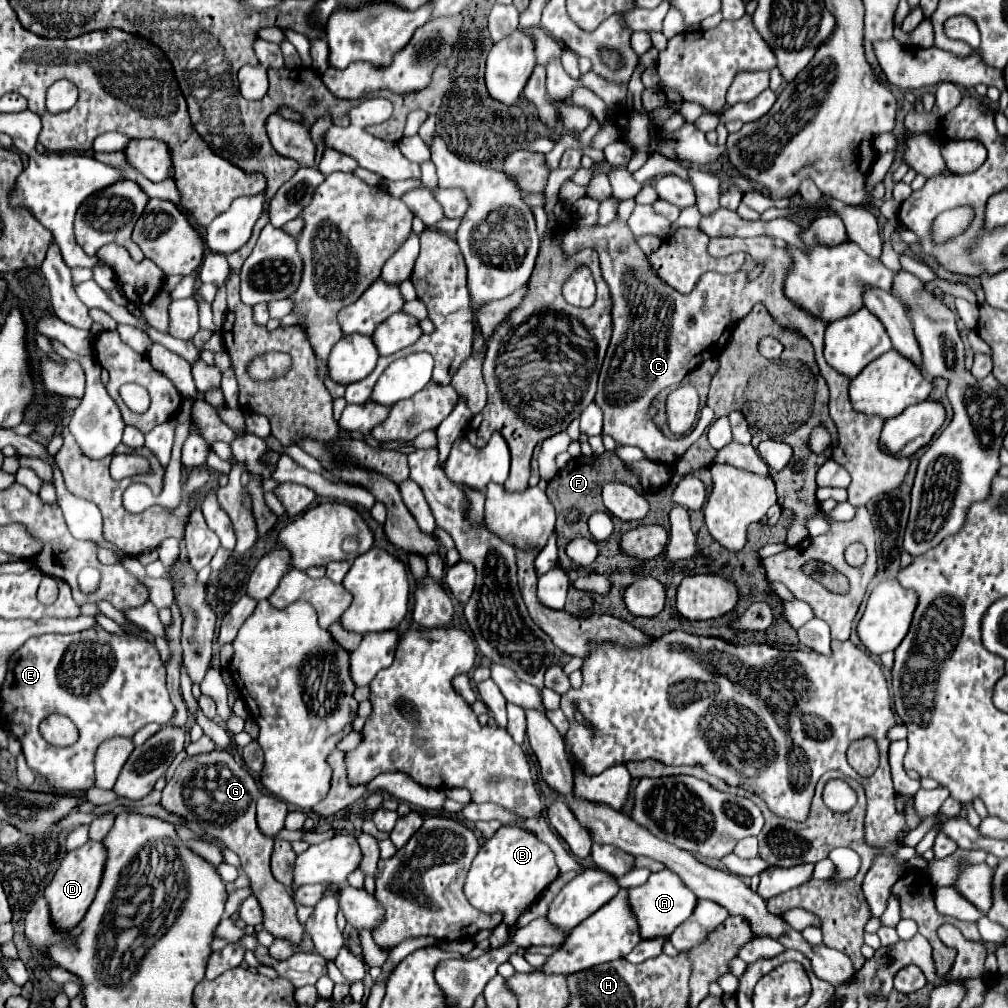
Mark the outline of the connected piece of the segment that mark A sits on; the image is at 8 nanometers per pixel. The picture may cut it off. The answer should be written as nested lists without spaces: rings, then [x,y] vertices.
[[[667,869],[651,873],[647,883],[629,889],[629,907],[637,919],[639,935],[643,939],[669,937],[679,923],[689,919],[695,903],[697,903],[697,897],[681,883],[681,879],[673,871],[667,871]]]

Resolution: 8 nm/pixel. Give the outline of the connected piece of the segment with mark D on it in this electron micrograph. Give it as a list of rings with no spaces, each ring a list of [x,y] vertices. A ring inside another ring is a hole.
[[[87,841],[83,847],[69,851],[65,859],[61,861],[59,869],[55,871],[51,883],[45,889],[45,899],[49,903],[51,917],[55,919],[55,927],[59,933],[69,933],[79,925],[79,921],[85,917],[85,911],[89,909],[91,901],[95,899],[97,887],[101,883],[103,867],[105,867],[105,847],[101,843]]]

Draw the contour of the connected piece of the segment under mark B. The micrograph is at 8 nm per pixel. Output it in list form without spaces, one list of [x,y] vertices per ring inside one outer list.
[[[503,825],[491,839],[487,839],[465,881],[465,895],[473,907],[485,913],[503,913],[503,923],[513,927],[519,915],[543,893],[543,889],[559,875],[555,853],[541,843],[535,833],[517,825]]]

